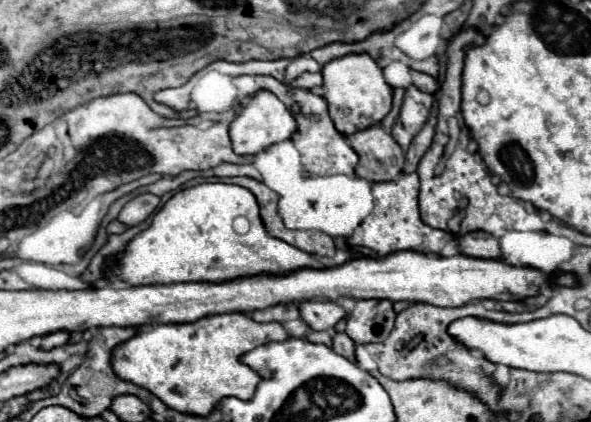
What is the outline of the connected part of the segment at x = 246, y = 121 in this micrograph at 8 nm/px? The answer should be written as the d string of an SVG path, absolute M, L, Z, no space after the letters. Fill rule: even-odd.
M261 90L251 98L251 104L247 104L243 108L243 112L231 122L229 136L233 142L235 154L255 156L255 154L259 154L259 150L265 150L267 146L273 146L275 142L289 140L295 130L297 130L297 122L293 118L293 114L285 108L285 104L275 94Z

